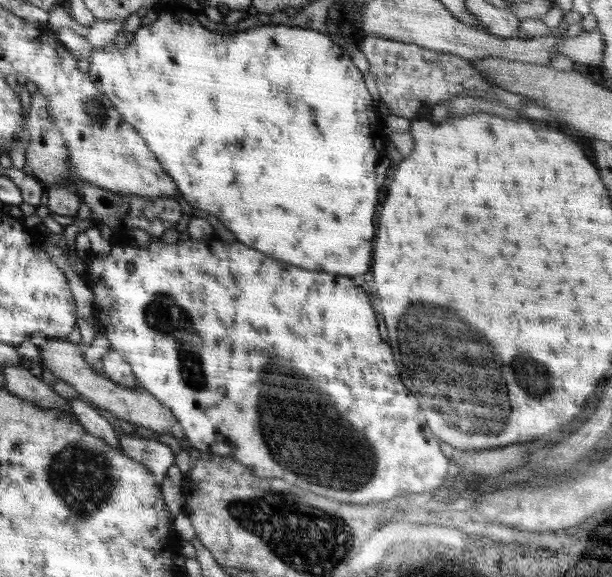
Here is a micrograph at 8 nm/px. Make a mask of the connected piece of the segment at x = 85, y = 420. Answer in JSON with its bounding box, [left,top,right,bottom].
[68,397,120,450]

